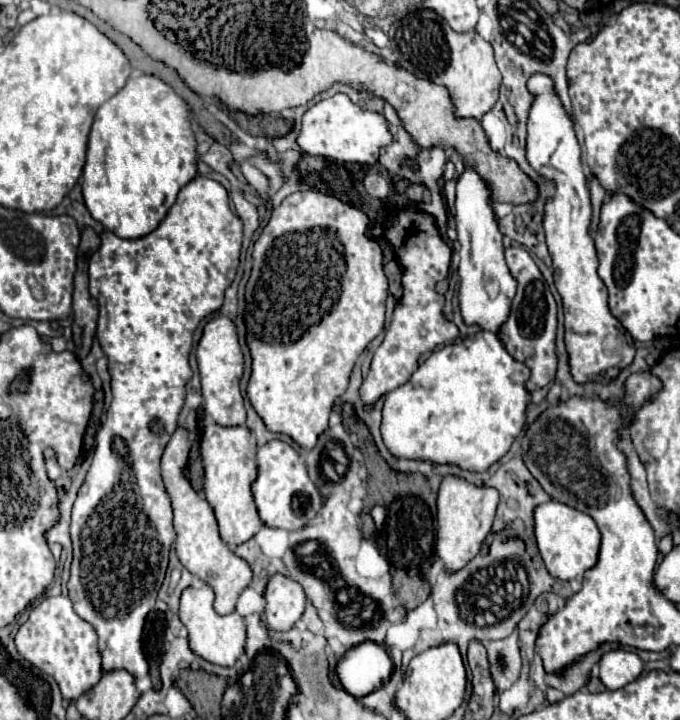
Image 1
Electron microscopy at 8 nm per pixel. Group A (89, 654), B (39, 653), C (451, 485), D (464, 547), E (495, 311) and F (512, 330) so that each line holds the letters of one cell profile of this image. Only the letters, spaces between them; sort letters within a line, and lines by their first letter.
A B
C D
E
F

